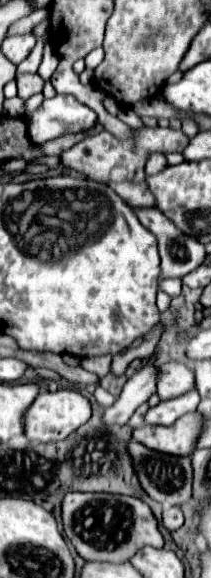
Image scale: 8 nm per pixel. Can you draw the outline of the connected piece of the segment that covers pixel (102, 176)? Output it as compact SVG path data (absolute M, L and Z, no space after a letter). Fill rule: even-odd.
M143 127L143 129L135 131L135 139L131 139L131 141L117 141L111 133L101 131L99 135L87 137L81 143L73 145L71 149L63 151L61 153L61 165L75 169L79 173L85 173L93 181L107 183L131 207L153 207L155 197L147 191L145 171L143 171L147 155L151 151L161 151L161 153L183 151L183 145L187 145L187 143L189 143L189 137L185 137L181 131L173 131L169 127L167 129Z

